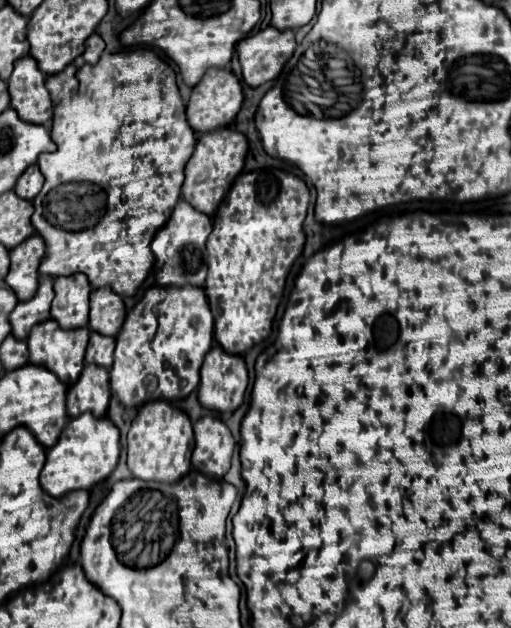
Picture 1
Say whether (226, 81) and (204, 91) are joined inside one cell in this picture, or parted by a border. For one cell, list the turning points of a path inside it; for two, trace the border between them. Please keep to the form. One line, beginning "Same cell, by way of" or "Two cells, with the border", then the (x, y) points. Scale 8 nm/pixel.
Same cell, by way of (214, 81)

